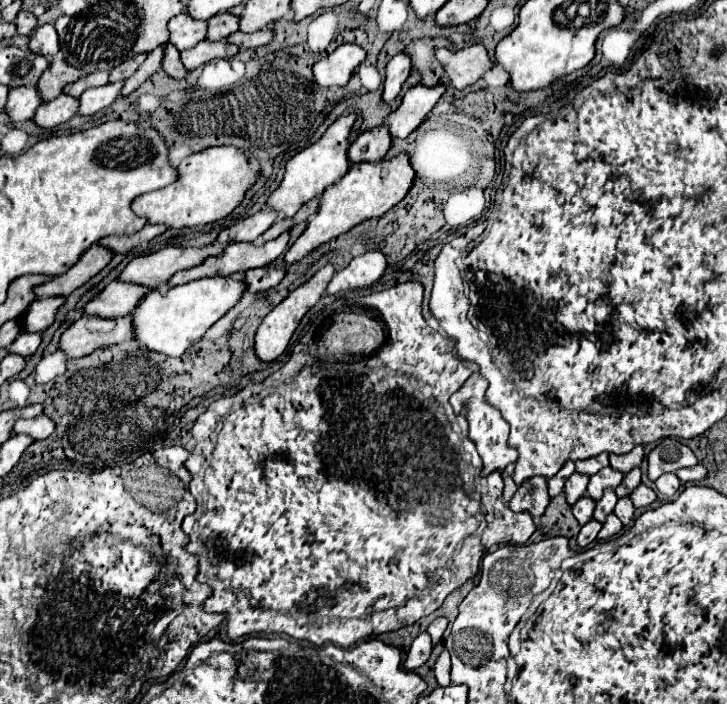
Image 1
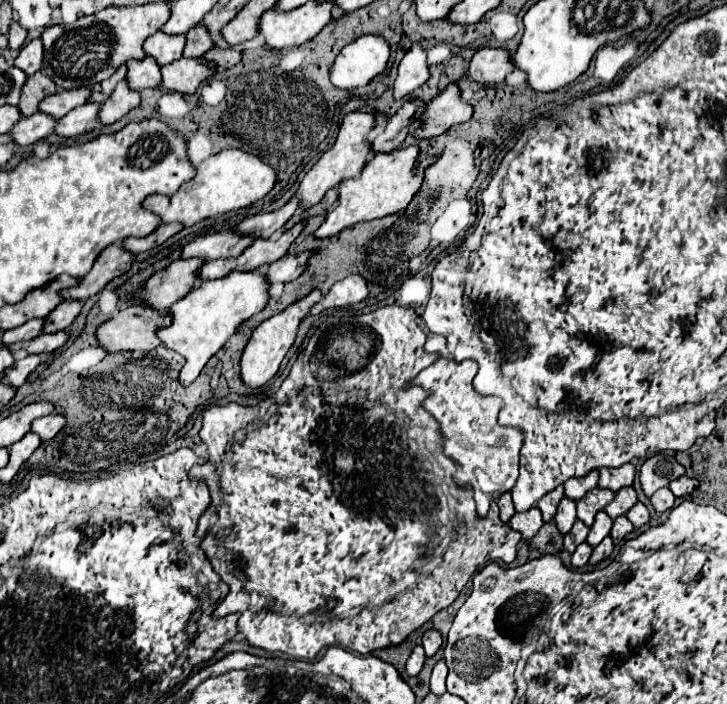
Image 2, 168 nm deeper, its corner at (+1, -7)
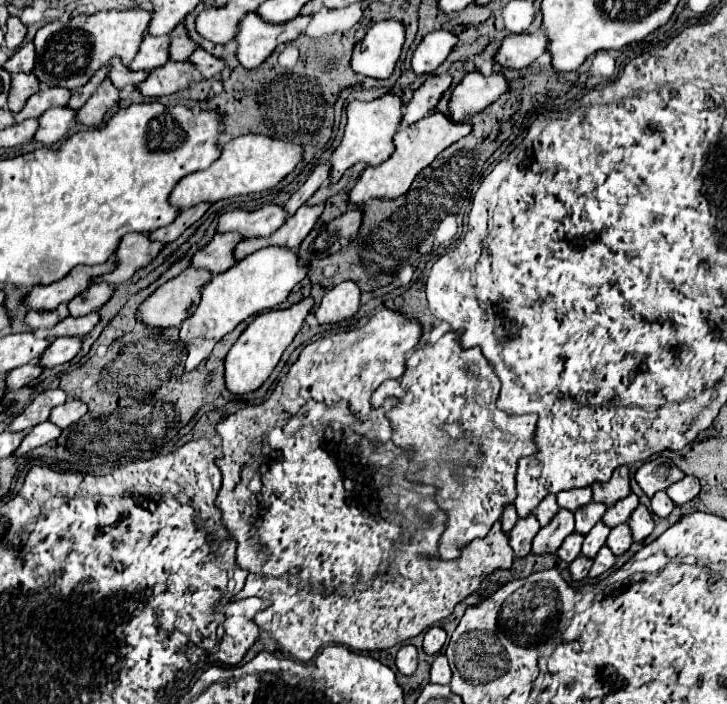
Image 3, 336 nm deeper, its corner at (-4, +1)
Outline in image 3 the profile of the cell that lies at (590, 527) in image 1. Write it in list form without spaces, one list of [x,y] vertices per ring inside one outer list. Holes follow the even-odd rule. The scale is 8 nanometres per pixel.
[[[580,554],[580,556],[570,564],[570,574],[572,574],[572,578],[574,578],[574,580],[582,580],[582,578],[586,578],[590,566],[592,566],[592,558]]]

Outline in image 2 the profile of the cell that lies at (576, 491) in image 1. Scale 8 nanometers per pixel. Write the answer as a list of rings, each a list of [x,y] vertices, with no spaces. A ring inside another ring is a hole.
[[[563,498],[559,508],[557,508],[557,514],[555,514],[555,524],[557,524],[557,530],[565,536],[571,526],[575,524],[577,516],[575,516],[575,502],[569,500],[569,498]]]

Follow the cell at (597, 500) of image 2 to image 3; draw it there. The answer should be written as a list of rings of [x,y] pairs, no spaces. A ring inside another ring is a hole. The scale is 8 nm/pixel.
[[[594,500],[588,502],[584,508],[580,508],[580,512],[576,512],[576,532],[588,534],[590,528],[594,528],[598,520],[602,520],[604,512],[604,504],[594,504]]]

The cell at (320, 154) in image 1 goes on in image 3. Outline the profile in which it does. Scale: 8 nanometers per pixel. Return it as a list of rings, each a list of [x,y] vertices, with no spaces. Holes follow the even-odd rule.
[[[386,94],[382,98],[376,98],[372,102],[350,102],[346,108],[346,128],[340,146],[330,156],[330,184],[336,184],[336,180],[342,178],[342,174],[352,168],[354,164],[362,162],[364,166],[376,166],[382,160],[386,160],[392,154],[392,136],[400,126],[402,118],[402,100],[398,96]]]

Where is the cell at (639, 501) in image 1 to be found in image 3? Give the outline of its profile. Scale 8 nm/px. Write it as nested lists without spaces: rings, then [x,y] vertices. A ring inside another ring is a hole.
[[[640,504],[640,506],[632,512],[628,524],[630,524],[630,528],[632,528],[632,538],[634,538],[636,542],[644,540],[644,538],[652,532],[652,528],[654,528],[652,514],[650,514],[650,510],[648,510],[644,504]]]

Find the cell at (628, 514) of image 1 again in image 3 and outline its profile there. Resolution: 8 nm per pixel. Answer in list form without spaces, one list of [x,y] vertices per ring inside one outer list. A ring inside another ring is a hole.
[[[620,524],[620,526],[612,528],[606,544],[610,546],[610,550],[612,550],[616,556],[624,554],[624,552],[630,548],[630,544],[632,544],[632,530],[630,530],[630,526],[628,526],[628,524]]]

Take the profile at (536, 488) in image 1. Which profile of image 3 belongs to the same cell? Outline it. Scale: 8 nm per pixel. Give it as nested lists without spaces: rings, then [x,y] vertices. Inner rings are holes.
[[[534,514],[528,518],[520,518],[516,522],[516,526],[510,532],[510,546],[516,556],[526,556],[530,552],[532,540],[538,534],[538,530],[540,530],[540,524]]]

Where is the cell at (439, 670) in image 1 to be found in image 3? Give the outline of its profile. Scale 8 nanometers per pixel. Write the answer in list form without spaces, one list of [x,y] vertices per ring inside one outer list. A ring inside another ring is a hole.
[[[438,654],[432,668],[430,668],[430,680],[434,684],[448,684],[450,682],[450,666],[448,666],[448,658],[444,654]]]

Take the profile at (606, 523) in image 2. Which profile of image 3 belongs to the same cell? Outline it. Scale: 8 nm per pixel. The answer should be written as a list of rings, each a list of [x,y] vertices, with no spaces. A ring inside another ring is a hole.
[[[600,520],[584,538],[584,544],[582,544],[582,554],[588,556],[588,558],[594,558],[596,552],[606,544],[606,538],[610,534],[610,528]]]

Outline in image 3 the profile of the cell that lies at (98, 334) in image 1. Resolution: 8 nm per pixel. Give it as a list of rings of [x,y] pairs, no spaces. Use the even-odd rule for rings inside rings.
[[[186,268],[180,276],[158,286],[140,306],[138,322],[148,328],[172,328],[180,326],[190,316],[192,304],[200,300],[200,288],[210,280],[206,270]]]

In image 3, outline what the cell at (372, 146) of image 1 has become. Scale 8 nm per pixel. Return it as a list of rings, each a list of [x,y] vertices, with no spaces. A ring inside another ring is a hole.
[[[450,74],[428,76],[428,80],[418,90],[414,90],[412,100],[406,104],[406,114],[402,116],[402,126],[412,126],[420,118],[428,116],[436,108],[442,92],[450,86],[450,82],[452,82]]]

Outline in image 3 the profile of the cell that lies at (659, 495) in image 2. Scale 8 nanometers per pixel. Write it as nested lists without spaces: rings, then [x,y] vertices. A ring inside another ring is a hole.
[[[656,492],[656,496],[652,496],[652,506],[650,508],[652,508],[652,512],[656,516],[666,518],[672,512],[674,504],[672,504],[672,500],[668,500],[668,494],[666,492]]]

